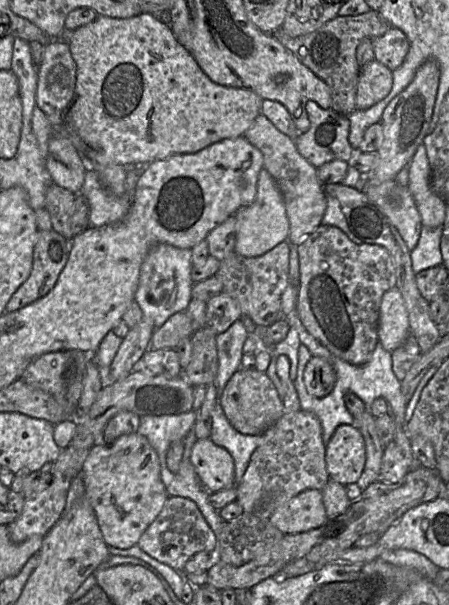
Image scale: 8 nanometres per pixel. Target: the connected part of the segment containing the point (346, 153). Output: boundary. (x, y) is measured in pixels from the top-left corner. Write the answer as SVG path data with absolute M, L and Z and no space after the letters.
M308 101L306 109L310 126L295 139L298 152L316 168L336 159L353 163L349 118L333 109L323 109L315 101Z

